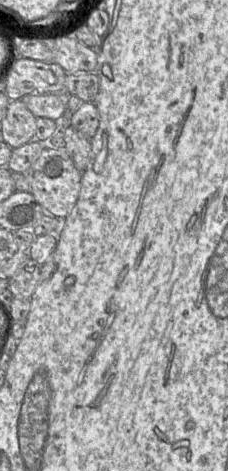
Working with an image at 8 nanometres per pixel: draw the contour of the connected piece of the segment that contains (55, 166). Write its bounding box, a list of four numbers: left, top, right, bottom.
[25,147,82,219]

